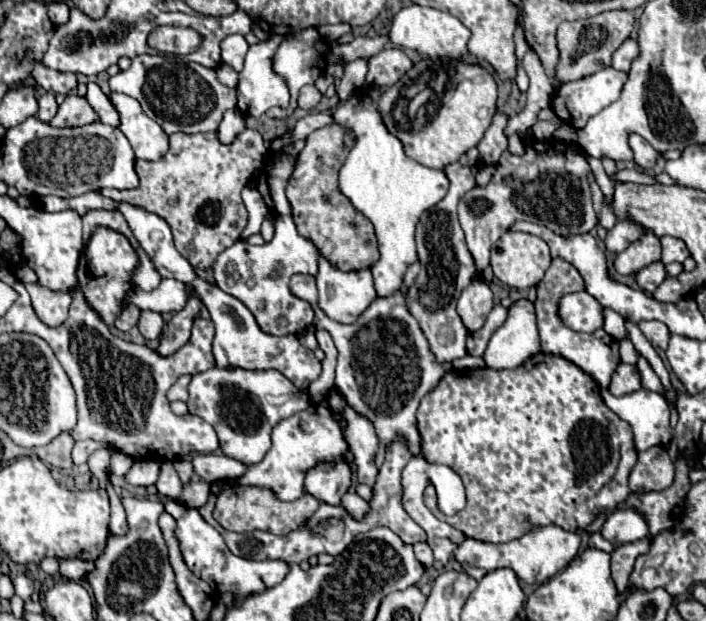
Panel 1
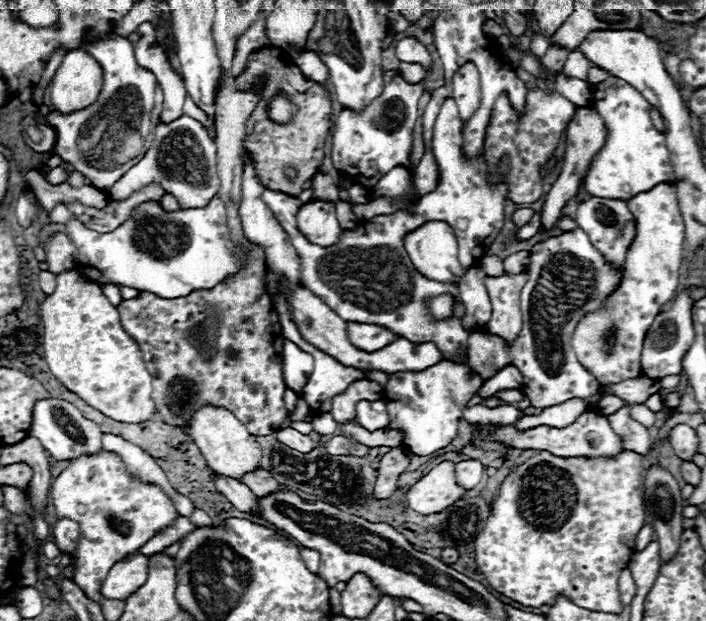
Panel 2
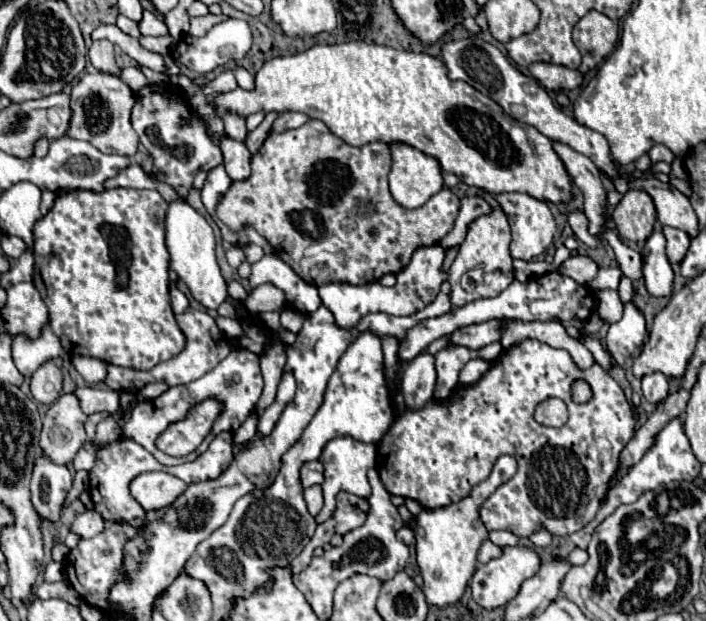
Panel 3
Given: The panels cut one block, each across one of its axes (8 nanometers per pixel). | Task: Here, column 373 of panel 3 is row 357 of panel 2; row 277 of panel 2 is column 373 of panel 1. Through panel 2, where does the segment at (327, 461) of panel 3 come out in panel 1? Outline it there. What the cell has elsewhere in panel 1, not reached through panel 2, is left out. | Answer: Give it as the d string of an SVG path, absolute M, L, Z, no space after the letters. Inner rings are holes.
M294 276L290 280L290 290L302 300L308 300L316 312L314 326L324 328L334 338L338 348L338 366L336 366L336 388L344 392L346 402L360 414L372 420L380 448L376 454L376 466L380 468L384 462L386 446L394 442L394 438L402 438L412 450L414 456L422 456L420 434L416 428L416 410L420 400L438 386L440 378L452 370L450 362L438 362L426 336L422 334L420 324L410 314L406 306L404 290L388 298L376 298L366 312L358 316L352 324L334 322L324 314L318 306L318 288L314 276Z

